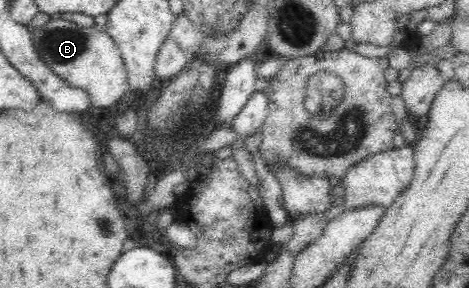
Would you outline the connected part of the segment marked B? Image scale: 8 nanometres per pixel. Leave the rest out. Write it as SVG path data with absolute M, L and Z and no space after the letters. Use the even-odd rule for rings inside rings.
M52 19L43 27L34 29L32 33L32 42L34 48L37 49L38 55L42 62L66 84L80 88L88 94L88 100L92 109L98 107L110 107L119 101L120 97L128 92L129 85L127 79L127 70L120 55L120 50L115 45L115 42L105 33L102 27L81 27L76 25L73 21L66 19Z

